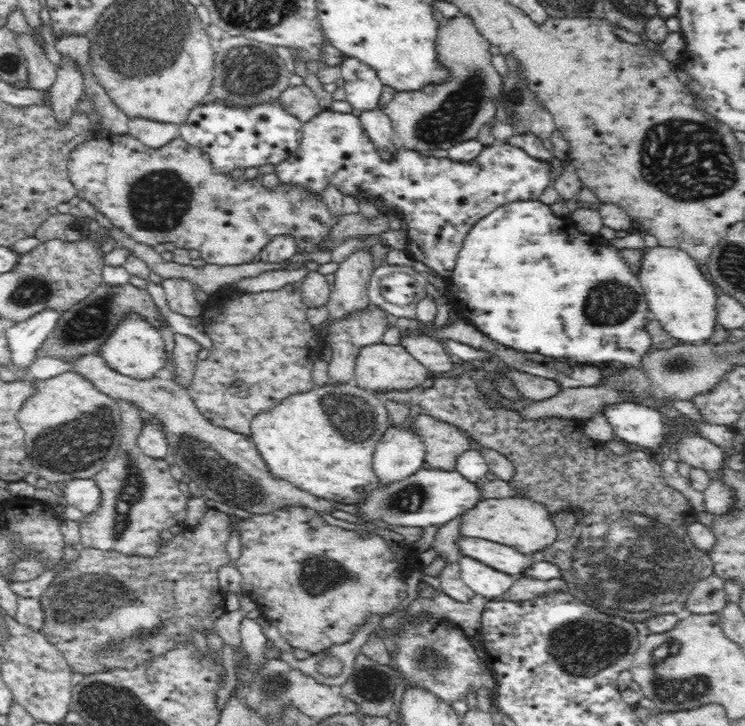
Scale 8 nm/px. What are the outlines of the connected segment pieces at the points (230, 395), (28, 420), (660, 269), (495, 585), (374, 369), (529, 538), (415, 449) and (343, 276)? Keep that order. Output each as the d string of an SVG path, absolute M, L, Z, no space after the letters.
M292 283L286 284L278 290L257 293L231 290L226 295L222 296L222 298L218 296L212 297L207 302L207 305L203 307L201 312L201 323L204 327L204 332L206 332L206 334L208 334L208 338L212 340L212 348L209 350L209 356L207 359L200 360L196 365L192 386L187 391L190 393L192 400L196 403L196 406L202 411L202 414L212 424L250 436L252 421L260 410L264 408L272 408L272 406L276 406L282 398L286 398L292 394L307 393L308 391L314 390L318 387L314 383L310 372L314 372L313 364L320 358L324 348L324 342L319 328L312 326L308 321L308 318L306 317L306 311L308 310L308 306L302 299L301 288L296 288Z
M72 371L39 381L38 386L39 393L29 398L16 415L20 429L26 434L26 448L28 454L32 454L34 471L49 483L98 476L101 467L119 450L122 433L119 427L122 424L120 404L98 392L90 381Z
M652 247L644 257L639 277L648 296L652 318L661 324L669 336L693 345L712 342L717 326L720 325L717 319L719 289L713 284L705 268L699 265L694 257L682 249Z
M462 557L459 568L464 583L474 589L476 594L480 593L490 599L504 594L516 579L515 576L492 569L470 557Z
M380 343L364 347L359 354L354 383L372 390L410 390L425 387L433 382L436 375L414 354L402 345Z
M492 498L482 502L482 506L461 518L461 534L510 546L529 557L552 548L560 538L560 531L545 504L528 498Z
M392 427L385 431L373 458L378 488L392 485L414 476L424 464L424 445L407 427Z
M372 247L360 248L337 264L337 270L333 273L334 283L326 302L330 311L328 319L340 318L369 305L367 286L375 270Z

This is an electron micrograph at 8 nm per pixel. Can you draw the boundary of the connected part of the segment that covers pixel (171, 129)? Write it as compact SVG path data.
M130 116L127 125L129 126L129 134L147 144L148 148L160 148L172 139L181 136L179 125L158 122L141 116L134 118Z

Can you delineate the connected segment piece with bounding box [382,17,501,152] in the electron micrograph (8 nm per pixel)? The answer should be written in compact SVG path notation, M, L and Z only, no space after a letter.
M470 18L444 22L438 43L440 59L452 69L454 80L444 86L428 86L420 92L397 92L382 110L392 121L399 147L410 152L415 152L417 148L422 152L438 148L448 150L474 139L483 124L495 116L494 103L501 98L501 78L491 64L489 42L478 33Z

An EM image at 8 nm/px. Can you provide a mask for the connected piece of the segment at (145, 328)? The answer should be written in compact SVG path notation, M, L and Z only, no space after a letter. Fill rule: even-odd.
M136 315L117 326L114 334L101 346L101 355L118 372L141 381L153 379L168 366L168 352L160 331Z

